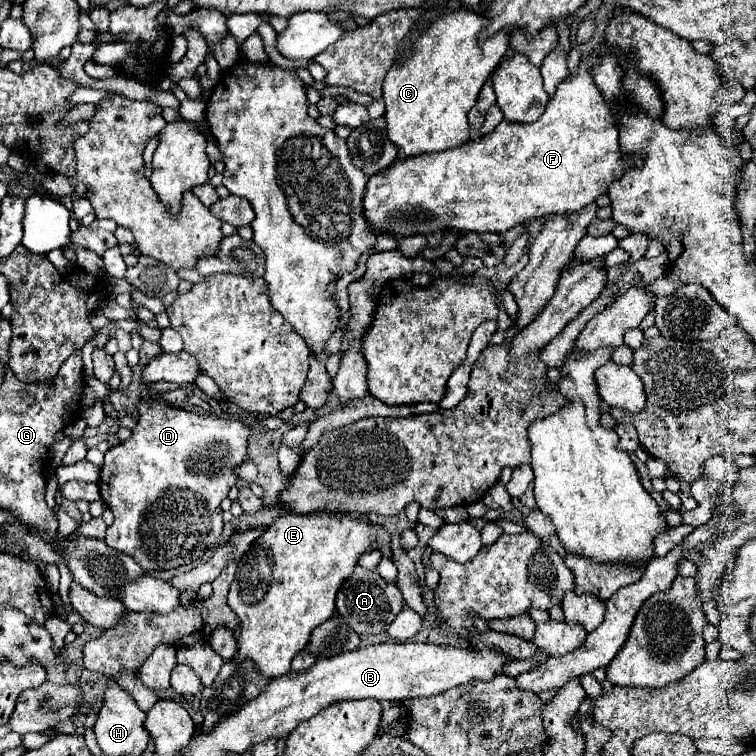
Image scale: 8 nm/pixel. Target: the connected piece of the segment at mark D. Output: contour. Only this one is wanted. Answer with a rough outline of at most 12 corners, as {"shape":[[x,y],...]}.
{"shape":[[163,400],[109,448],[105,542],[203,558],[249,428]]}

